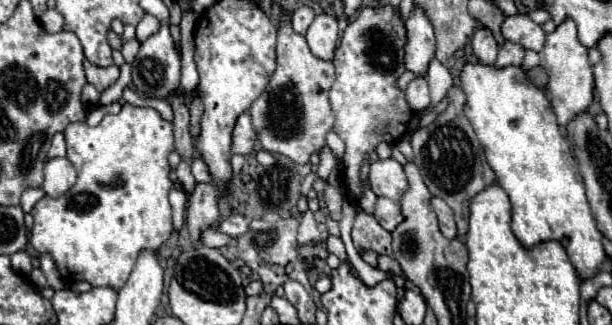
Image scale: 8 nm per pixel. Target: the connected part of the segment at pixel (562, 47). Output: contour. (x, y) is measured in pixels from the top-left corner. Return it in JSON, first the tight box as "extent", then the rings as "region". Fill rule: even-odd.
{"extent":[544,20,594,126],"region":[[[566,20],[556,28],[556,32],[546,36],[544,44],[544,70],[548,72],[548,96],[556,114],[556,120],[560,126],[566,126],[570,120],[586,112],[594,100],[594,76],[592,66],[588,64],[588,48],[584,48],[576,34],[576,24],[572,20]]]}

